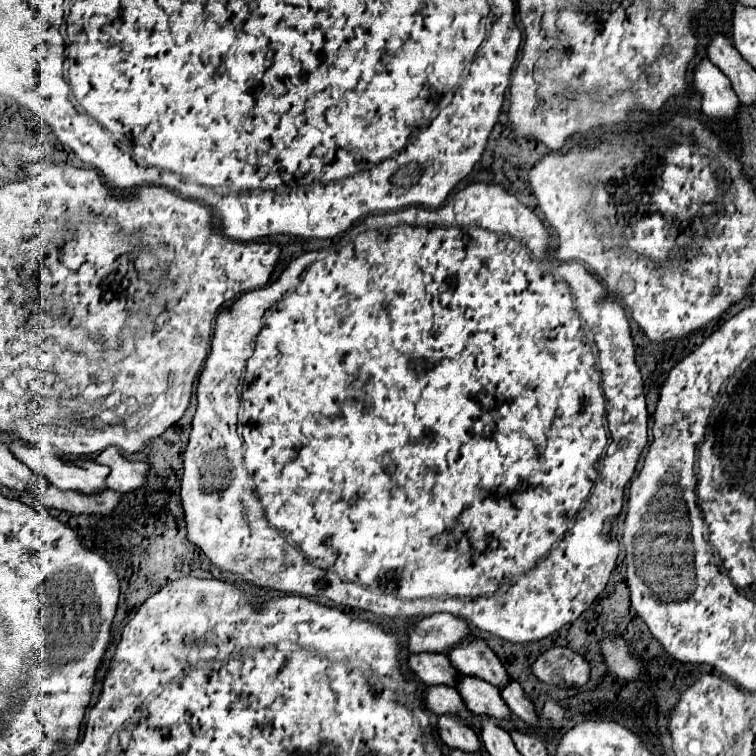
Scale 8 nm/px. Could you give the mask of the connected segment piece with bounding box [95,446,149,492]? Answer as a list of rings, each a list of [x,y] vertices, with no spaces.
[[[115,446],[103,450],[95,458],[95,462],[111,468],[111,472],[107,476],[107,488],[111,488],[111,490],[129,492],[129,490],[141,488],[145,484],[145,474],[149,470],[149,464],[127,460]]]

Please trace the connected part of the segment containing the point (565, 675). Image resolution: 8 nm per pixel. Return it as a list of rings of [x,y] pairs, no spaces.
[[[553,646],[539,654],[531,664],[531,672],[551,686],[583,686],[589,680],[589,664],[571,648]]]

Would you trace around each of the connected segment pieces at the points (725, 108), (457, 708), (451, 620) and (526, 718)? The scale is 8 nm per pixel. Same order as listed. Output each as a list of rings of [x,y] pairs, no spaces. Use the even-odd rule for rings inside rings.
[[[701,58],[701,62],[693,70],[693,90],[701,96],[701,108],[707,116],[713,118],[733,118],[739,106],[739,98],[731,88],[731,82],[723,72],[709,62],[709,58]]]
[[[427,686],[425,688],[425,706],[429,710],[433,710],[435,714],[459,714],[469,722],[469,710],[465,708],[461,696],[457,694],[457,690],[453,686]]]
[[[431,614],[407,628],[407,648],[409,652],[447,652],[469,634],[465,620],[451,614]]]
[[[511,680],[511,684],[507,684],[507,688],[501,688],[501,698],[505,700],[505,704],[529,726],[539,726],[537,722],[537,714],[535,708],[531,704],[531,700],[525,696],[523,688]]]

